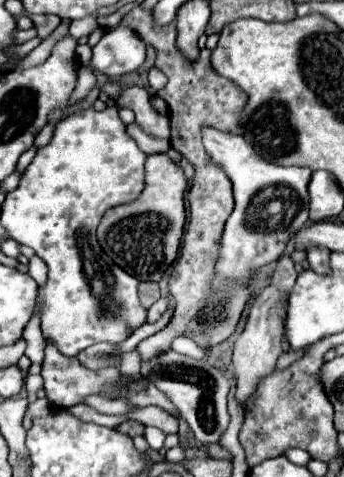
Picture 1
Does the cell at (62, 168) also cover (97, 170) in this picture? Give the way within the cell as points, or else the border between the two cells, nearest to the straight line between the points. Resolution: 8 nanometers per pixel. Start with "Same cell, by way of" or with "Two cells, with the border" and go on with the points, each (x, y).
Same cell, by way of (81, 164)

